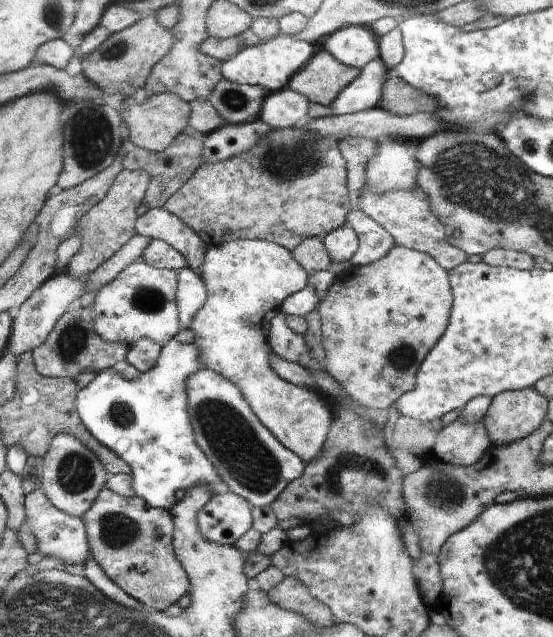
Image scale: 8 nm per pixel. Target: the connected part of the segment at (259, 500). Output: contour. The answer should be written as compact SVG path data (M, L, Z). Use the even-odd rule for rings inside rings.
M205 368L189 377L189 412L192 417L197 447L211 461L211 465L215 467L221 481L226 483L233 493L246 499L252 506L271 507L292 481L300 478L307 469L304 459L301 459L296 452L289 451L289 448L286 448L261 423L260 418L253 412L252 405L248 403L244 392L231 379L225 379L219 372Z

